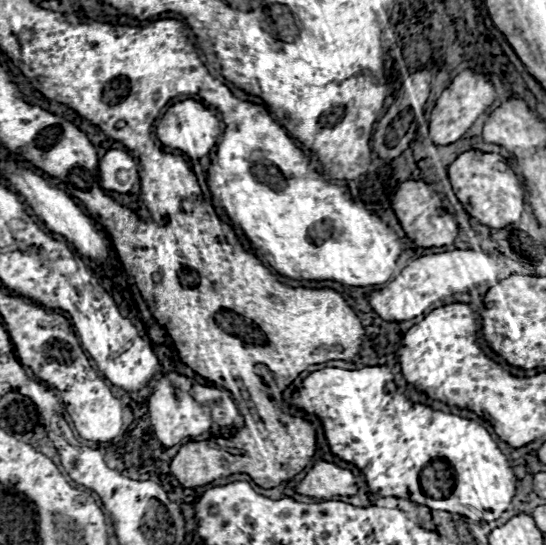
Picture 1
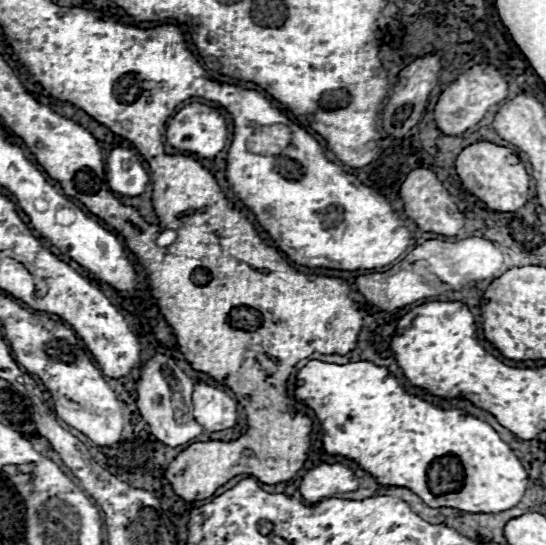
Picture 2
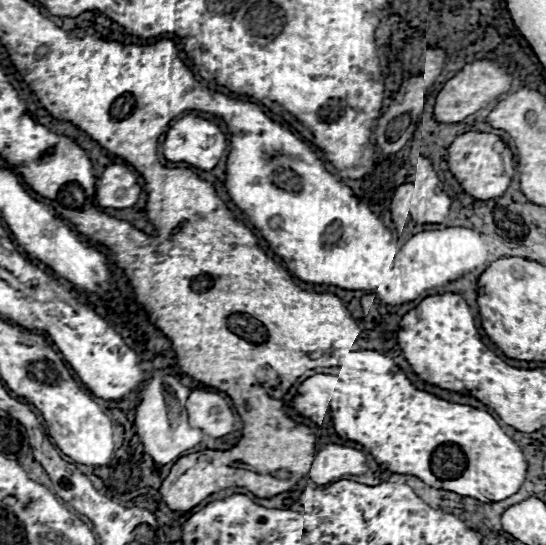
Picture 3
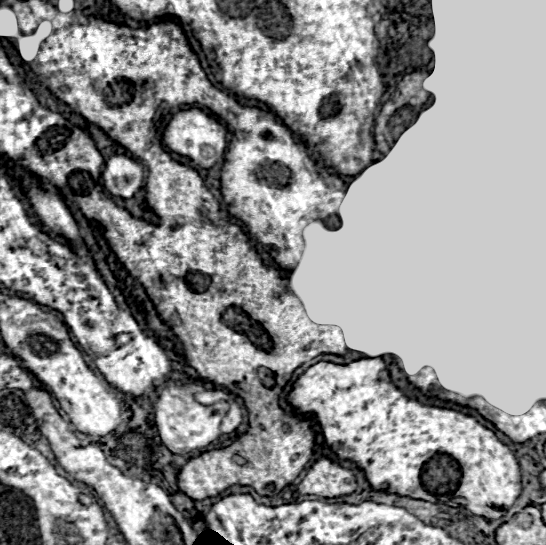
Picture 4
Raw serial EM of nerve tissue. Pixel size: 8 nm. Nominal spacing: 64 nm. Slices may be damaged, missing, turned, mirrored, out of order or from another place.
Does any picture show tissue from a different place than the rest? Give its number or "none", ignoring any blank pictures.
none

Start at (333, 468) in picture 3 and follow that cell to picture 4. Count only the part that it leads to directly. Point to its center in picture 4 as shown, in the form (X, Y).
(326, 479)

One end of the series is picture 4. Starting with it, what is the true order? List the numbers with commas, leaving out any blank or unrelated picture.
4, 1, 3, 2

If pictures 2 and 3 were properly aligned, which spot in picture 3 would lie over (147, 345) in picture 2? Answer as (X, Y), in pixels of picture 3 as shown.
(141, 358)

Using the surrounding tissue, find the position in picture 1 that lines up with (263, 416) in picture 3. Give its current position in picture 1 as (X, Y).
(263, 407)

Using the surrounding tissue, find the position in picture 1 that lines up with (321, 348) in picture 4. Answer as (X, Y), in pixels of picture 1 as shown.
(327, 355)

